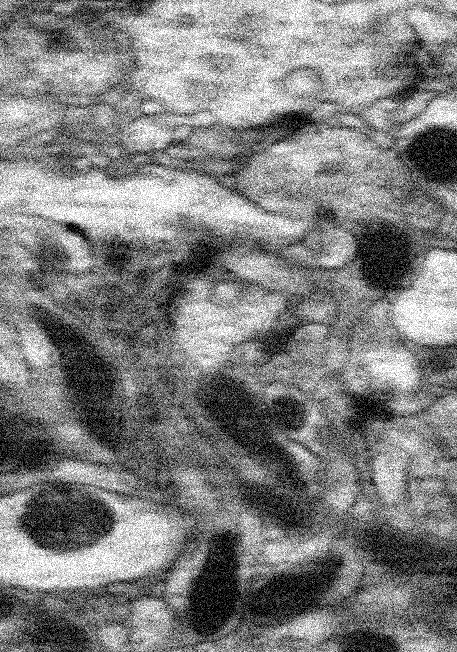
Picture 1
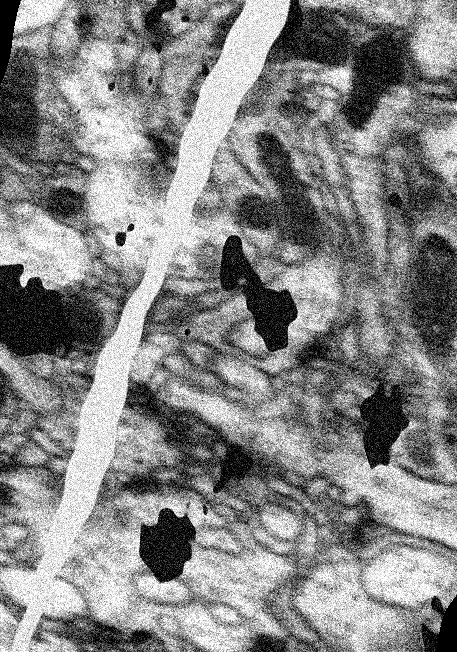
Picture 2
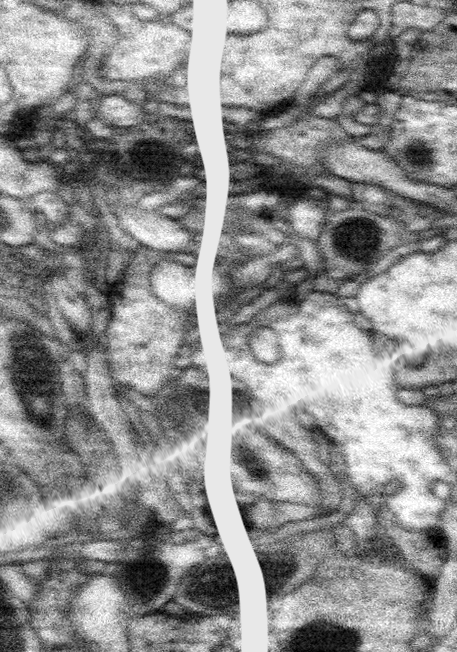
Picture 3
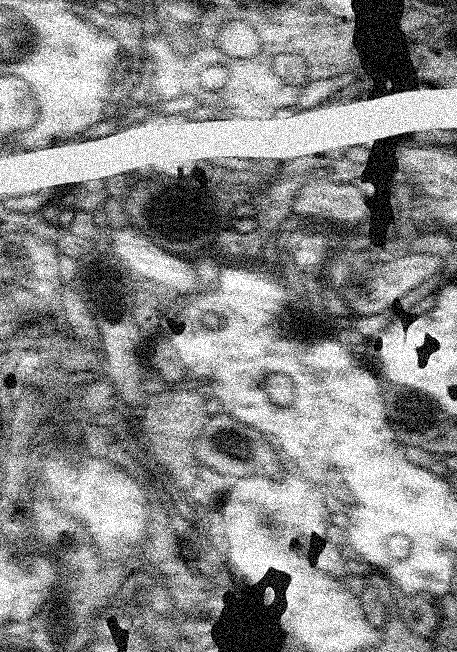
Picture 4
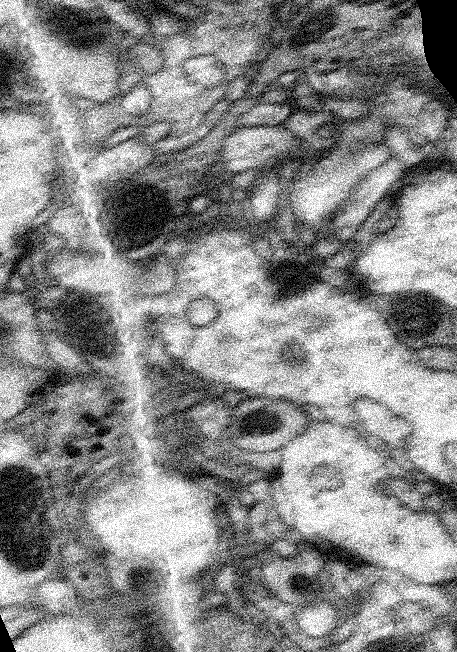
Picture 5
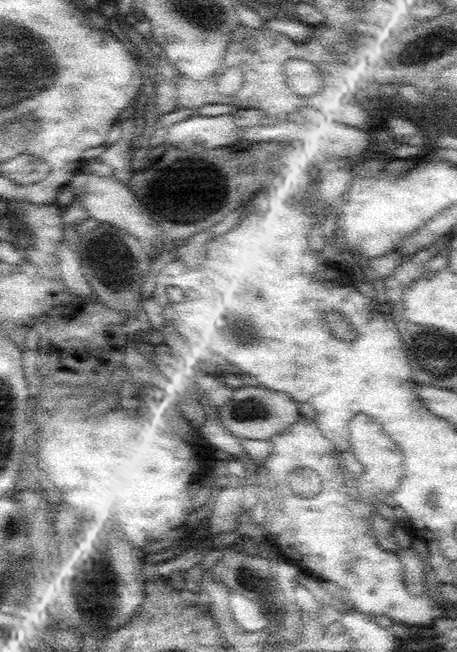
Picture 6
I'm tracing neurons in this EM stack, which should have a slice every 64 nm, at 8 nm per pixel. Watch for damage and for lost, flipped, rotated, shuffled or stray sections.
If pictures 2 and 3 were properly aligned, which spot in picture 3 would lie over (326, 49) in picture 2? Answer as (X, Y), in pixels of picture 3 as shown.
(203, 577)

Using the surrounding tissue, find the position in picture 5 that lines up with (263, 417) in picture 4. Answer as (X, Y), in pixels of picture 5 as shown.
(287, 386)

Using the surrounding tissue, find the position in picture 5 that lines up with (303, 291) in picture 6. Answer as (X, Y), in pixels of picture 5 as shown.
(267, 295)

